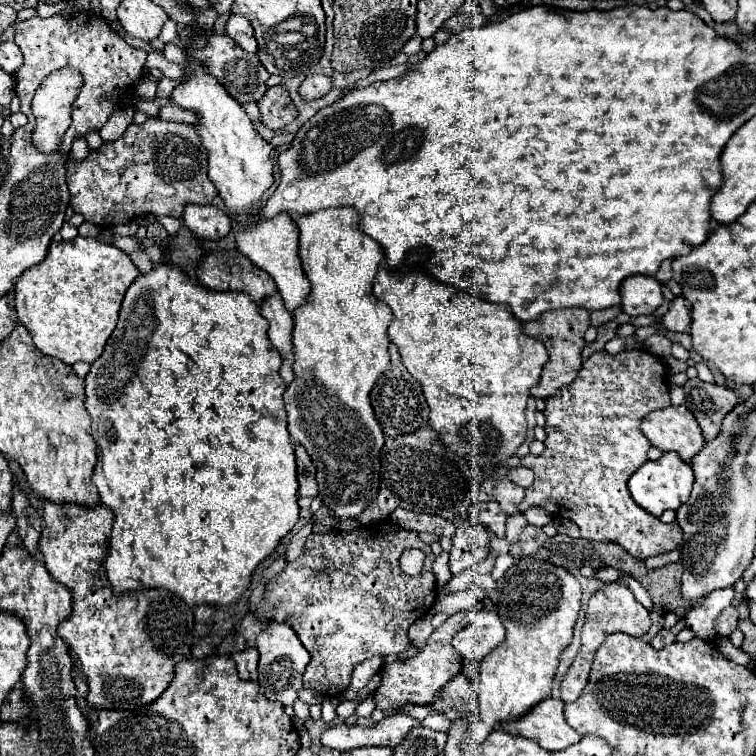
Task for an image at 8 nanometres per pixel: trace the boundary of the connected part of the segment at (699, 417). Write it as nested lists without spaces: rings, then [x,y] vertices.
[[[690,379],[684,385],[684,391],[686,391],[686,407],[696,417],[696,421],[704,433],[704,441],[706,443],[714,441],[720,431],[722,419],[738,403],[736,393],[728,387],[710,385],[700,379]]]

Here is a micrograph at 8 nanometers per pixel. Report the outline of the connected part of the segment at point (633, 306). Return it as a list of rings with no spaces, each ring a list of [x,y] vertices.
[[[630,275],[624,279],[620,285],[620,297],[620,307],[630,317],[650,315],[664,303],[662,287],[650,275]]]

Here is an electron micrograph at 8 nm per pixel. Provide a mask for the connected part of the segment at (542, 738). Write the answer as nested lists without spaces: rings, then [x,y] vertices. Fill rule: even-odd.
[[[548,697],[542,699],[542,703],[536,703],[530,715],[514,719],[514,723],[502,723],[500,729],[506,733],[508,729],[516,729],[516,735],[534,739],[548,751],[560,751],[560,747],[568,747],[580,741],[580,735],[568,727],[562,709],[564,703],[560,699]]]

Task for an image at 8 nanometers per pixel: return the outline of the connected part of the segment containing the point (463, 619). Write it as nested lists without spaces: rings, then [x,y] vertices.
[[[468,609],[468,611],[460,611],[456,615],[450,615],[438,629],[434,629],[434,633],[428,639],[428,647],[424,647],[416,657],[412,657],[404,663],[392,661],[392,663],[382,667],[382,685],[374,693],[376,705],[378,705],[376,709],[384,711],[386,715],[392,715],[394,711],[400,711],[404,703],[426,705],[426,703],[432,703],[438,697],[440,689],[462,669],[462,665],[460,665],[462,659],[452,649],[450,641],[462,627],[472,623],[468,613],[474,613],[474,611]]]

